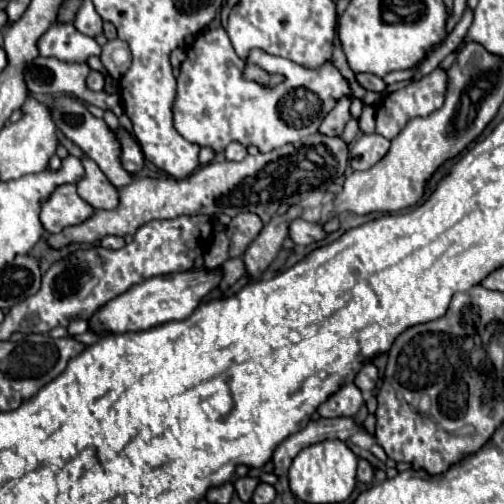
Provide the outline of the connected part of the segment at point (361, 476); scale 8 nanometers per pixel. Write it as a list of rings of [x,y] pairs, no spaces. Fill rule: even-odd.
[[[359,460],[359,468],[357,468],[357,480],[363,484],[371,484],[373,480],[373,468],[367,460]]]

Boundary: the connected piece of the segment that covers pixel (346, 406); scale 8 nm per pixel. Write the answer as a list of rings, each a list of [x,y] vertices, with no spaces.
[[[355,384],[343,386],[337,394],[333,394],[327,402],[319,406],[319,416],[337,418],[337,416],[355,416],[355,412],[363,404],[363,394]]]

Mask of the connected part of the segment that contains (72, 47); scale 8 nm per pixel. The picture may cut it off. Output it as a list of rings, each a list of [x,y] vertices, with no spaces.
[[[53,24],[37,40],[41,56],[53,56],[63,62],[85,62],[89,56],[99,56],[101,46],[95,38],[81,34],[73,24]]]

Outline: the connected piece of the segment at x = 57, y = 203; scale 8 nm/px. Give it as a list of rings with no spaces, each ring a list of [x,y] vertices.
[[[61,184],[41,202],[41,224],[49,234],[61,232],[65,226],[75,226],[87,220],[93,208],[77,194],[73,184]]]

